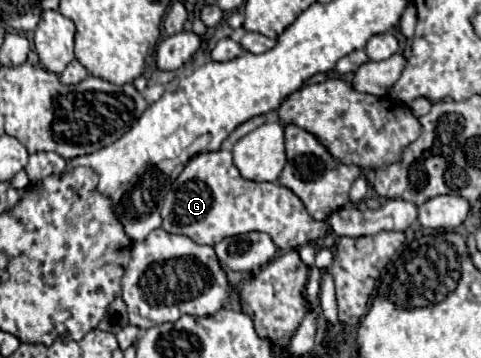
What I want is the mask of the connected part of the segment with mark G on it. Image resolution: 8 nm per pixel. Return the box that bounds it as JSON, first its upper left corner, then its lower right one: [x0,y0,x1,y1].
[161,151,329,251]

